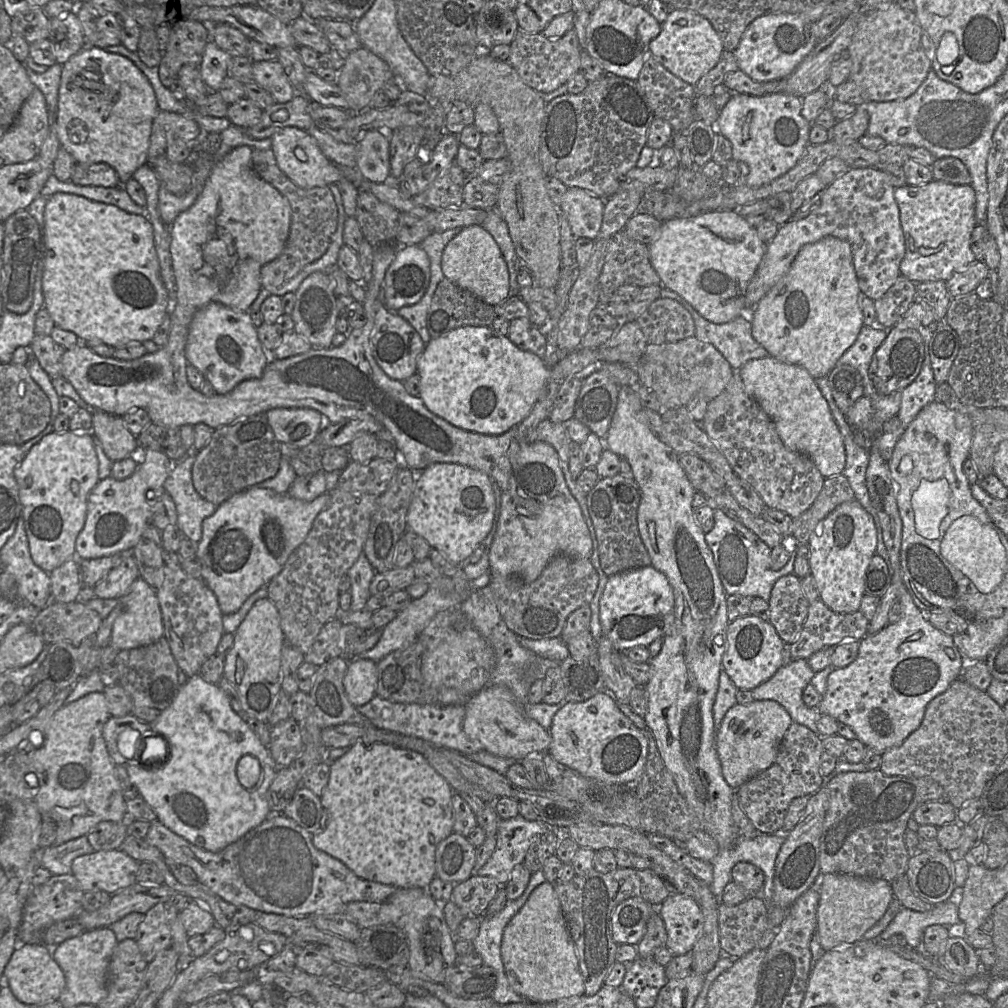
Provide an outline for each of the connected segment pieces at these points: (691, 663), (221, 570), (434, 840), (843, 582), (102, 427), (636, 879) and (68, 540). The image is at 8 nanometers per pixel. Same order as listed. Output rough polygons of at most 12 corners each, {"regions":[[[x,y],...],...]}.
{"regions":[[[621,386],[602,438],[631,465],[674,622],[643,719],[720,850],[739,836],[712,712],[727,594],[679,456]],[[250,487],[203,520],[196,557],[223,614],[282,570],[329,492]],[[357,741],[329,763],[315,848],[426,889],[454,832],[421,753]],[[856,499],[807,545],[819,599],[858,611],[877,528]],[[95,409],[94,437],[111,461],[144,455],[122,417]],[[593,868],[554,885],[575,945],[584,994],[616,963],[611,917],[638,897],[672,893],[651,868]],[[51,432],[15,467],[34,563],[76,558],[100,480],[90,434]]]}

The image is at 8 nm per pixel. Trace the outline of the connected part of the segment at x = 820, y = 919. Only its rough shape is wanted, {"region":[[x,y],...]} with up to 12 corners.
{"region":[[820,874],[824,951],[853,944],[894,898],[884,879]]}

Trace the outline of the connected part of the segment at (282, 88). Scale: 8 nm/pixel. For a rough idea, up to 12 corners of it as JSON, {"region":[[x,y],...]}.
{"region":[[276,60],[254,61],[253,81],[276,103],[294,96],[294,87]]}

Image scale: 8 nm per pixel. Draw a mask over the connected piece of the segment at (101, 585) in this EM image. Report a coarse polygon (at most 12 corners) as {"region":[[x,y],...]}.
{"region":[[131,552],[94,586],[95,597],[121,599],[140,577]]}

